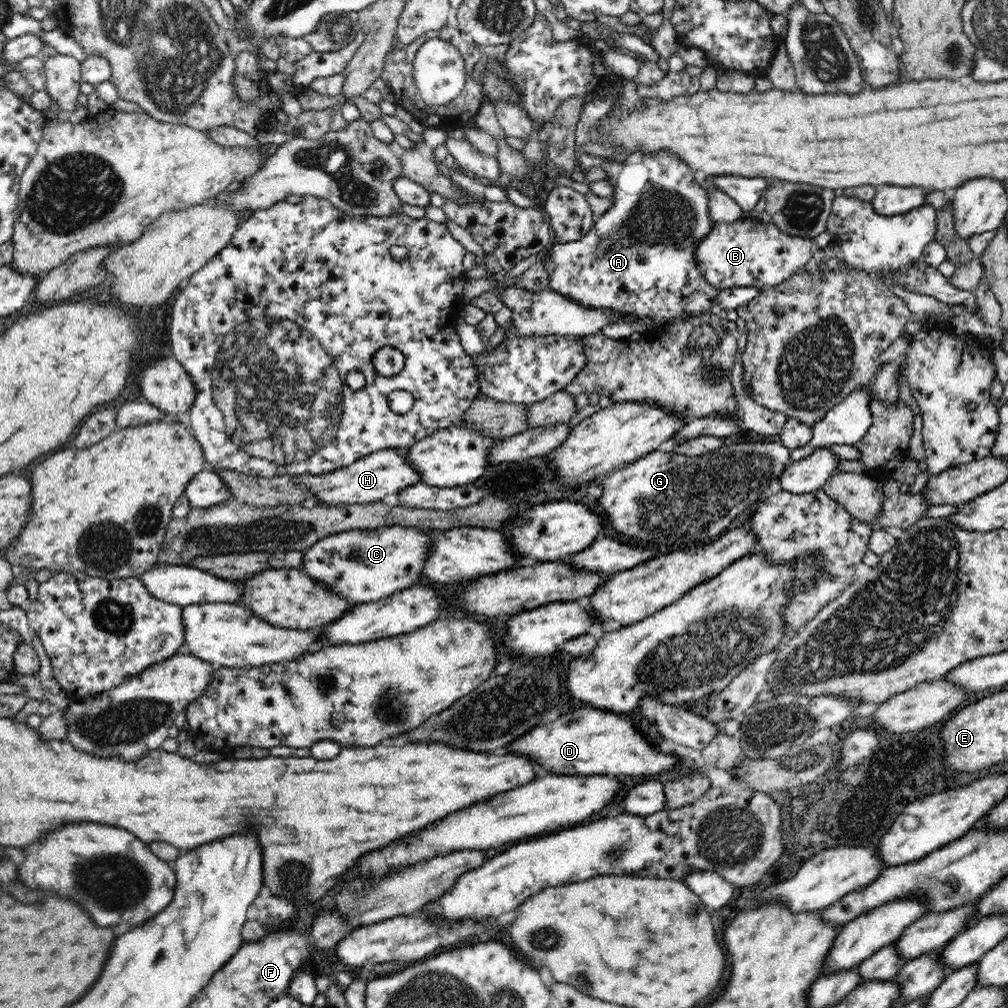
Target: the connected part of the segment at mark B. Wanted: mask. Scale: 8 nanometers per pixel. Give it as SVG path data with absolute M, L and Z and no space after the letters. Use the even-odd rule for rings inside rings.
M754 216L741 218L736 222L726 223L720 221L703 238L697 246L697 260L704 279L716 289L728 289L733 287L746 287L762 289L764 287L777 287L788 280L795 272L798 272L812 260L814 250L814 238L792 236L782 232L773 222L762 222Z

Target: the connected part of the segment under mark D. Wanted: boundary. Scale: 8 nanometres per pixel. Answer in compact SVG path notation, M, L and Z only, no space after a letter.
M591 707L579 708L560 716L558 720L554 720L554 724L534 728L532 732L520 736L508 746L508 752L530 756L530 760L534 760L544 772L564 776L658 776L680 762L676 756L658 754L644 735L636 730L638 727L634 715L619 715Z

